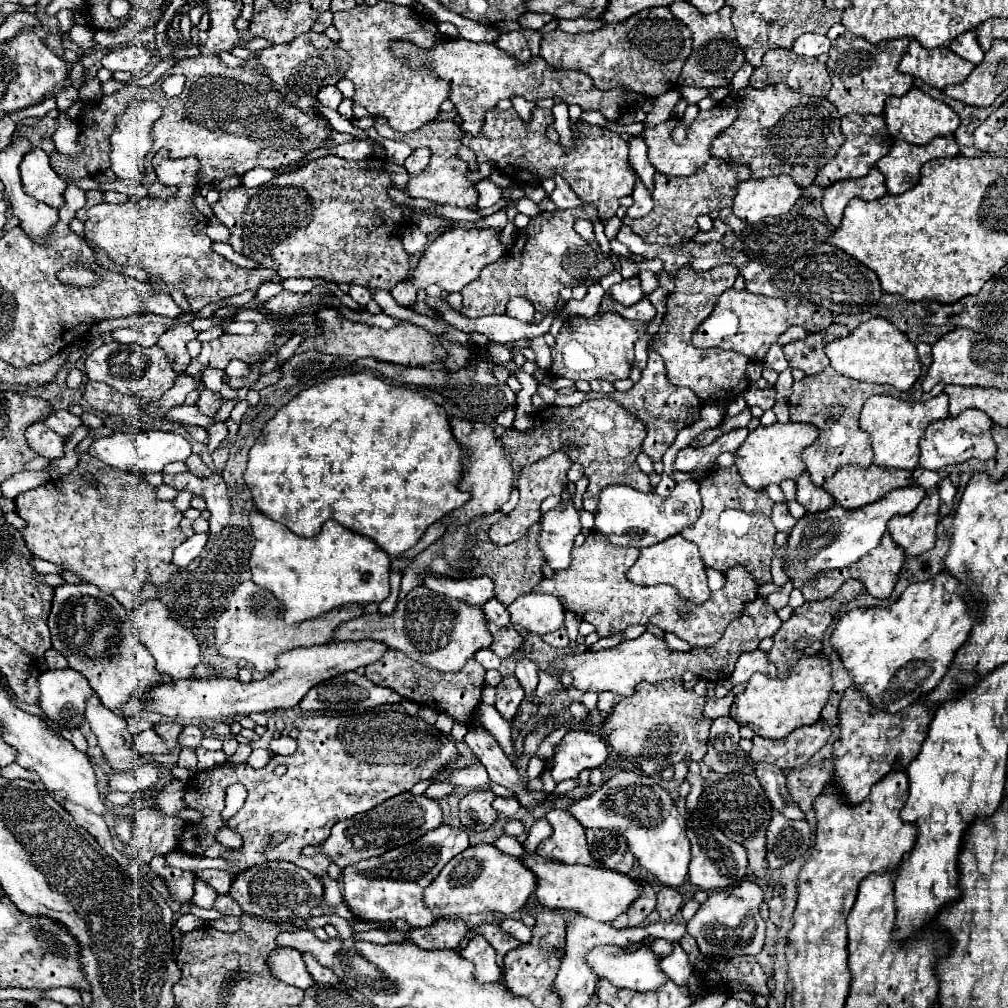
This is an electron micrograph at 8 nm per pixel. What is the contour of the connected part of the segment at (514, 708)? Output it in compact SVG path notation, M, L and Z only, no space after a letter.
M504 676L502 682L496 686L496 710L506 718L512 720L518 714L518 706L524 700L524 688L518 684L516 676Z

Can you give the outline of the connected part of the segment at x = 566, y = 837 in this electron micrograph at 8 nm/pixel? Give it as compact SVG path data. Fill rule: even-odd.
M550 810L546 818L552 824L554 832L550 838L538 844L538 856L564 864L594 864L588 846L584 846L584 826L574 816L570 816L568 810Z

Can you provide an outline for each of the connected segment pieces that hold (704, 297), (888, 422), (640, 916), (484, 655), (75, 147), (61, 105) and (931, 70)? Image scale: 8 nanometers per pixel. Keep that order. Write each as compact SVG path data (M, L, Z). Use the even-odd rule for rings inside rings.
M722 264L712 268L710 272L694 272L690 266L680 268L676 272L676 290L668 296L666 314L658 330L662 346L654 346L654 350L658 350L658 354L664 358L668 380L674 386L690 388L692 392L696 392L696 396L702 396L704 404L710 404L714 400L730 400L750 386L750 380L746 376L746 366L750 364L750 360L746 360L746 356L722 348L698 350L690 342L694 328L698 328L710 316L718 296L734 284L736 276L738 268L734 264Z
M944 392L930 398L928 402L906 402L896 396L876 394L866 400L862 414L860 414L860 426L872 436L874 464L888 466L888 468L914 470L920 458L918 442L924 436L924 430L934 420L940 420L946 416L948 416L948 396Z
M638 880L638 882L642 884L642 896L630 906L630 912L626 912L626 916L620 916L618 920L612 922L612 926L618 928L618 930L644 926L648 916L654 912L654 906L656 906L656 892L654 892L654 888L648 882L644 882L644 880Z
M482 648L482 650L478 650L474 658L476 658L486 670L492 670L492 668L498 668L498 666L500 666L498 656L496 656L490 648Z
M64 112L58 116L58 130L52 136L56 152L66 156L66 158L78 158L84 148L78 144L78 124L70 120Z
M72 86L64 87L55 96L57 109L65 111L79 100L79 91Z
M912 38L898 68L904 74L922 78L926 84L944 90L950 84L964 82L974 70L974 64L966 62L946 46L926 50L918 40Z

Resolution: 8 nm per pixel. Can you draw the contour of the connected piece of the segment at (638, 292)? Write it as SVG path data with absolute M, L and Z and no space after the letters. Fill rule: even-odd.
M628 278L610 288L610 294L624 306L632 306L638 300L642 300L642 288L640 288L640 278Z

